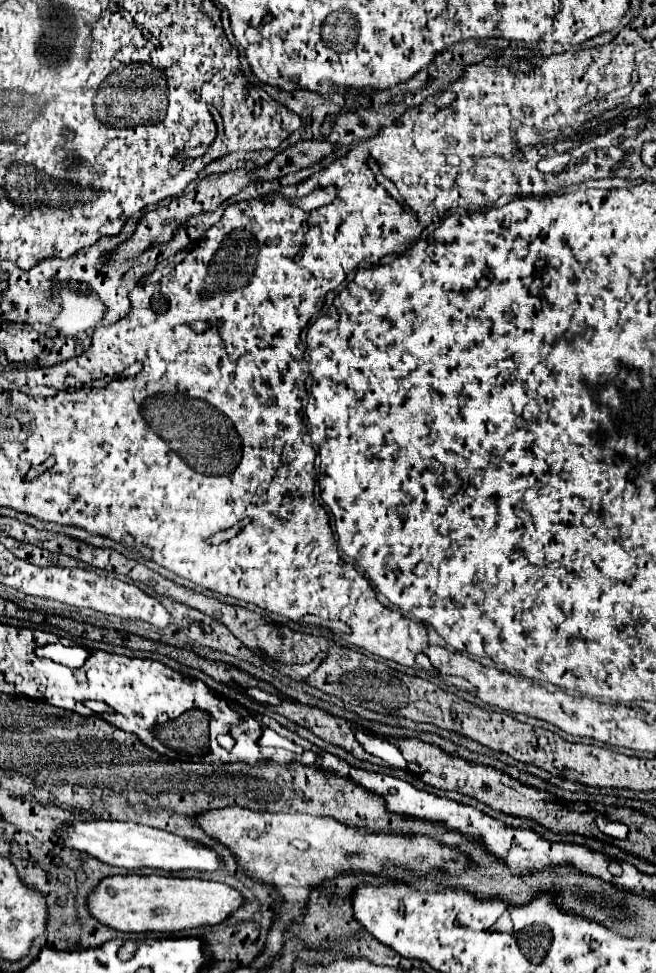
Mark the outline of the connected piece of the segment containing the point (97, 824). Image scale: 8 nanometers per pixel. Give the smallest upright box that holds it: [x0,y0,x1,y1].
[61,821,223,871]

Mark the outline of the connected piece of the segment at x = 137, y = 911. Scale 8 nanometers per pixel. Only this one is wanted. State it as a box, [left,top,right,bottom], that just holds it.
[89,875,245,933]

